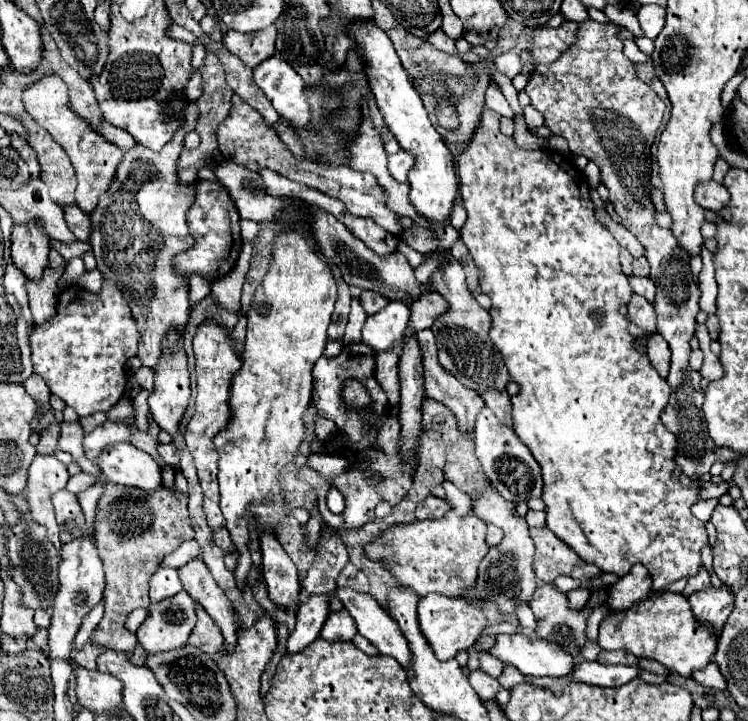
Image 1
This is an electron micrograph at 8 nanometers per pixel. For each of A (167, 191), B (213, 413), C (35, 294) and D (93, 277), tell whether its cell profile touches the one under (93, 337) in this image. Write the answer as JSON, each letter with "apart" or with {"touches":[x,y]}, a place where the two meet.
{"A":{"touches":[130,310]},"B":"apart","C":{"touches":[53,314]},"D":{"touches":[91,290]}}

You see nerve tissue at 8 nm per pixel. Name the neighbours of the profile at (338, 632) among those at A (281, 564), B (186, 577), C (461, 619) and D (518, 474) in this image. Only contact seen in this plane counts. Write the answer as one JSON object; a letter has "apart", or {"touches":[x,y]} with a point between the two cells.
{"A":"apart","B":"apart","C":"apart","D":"apart"}

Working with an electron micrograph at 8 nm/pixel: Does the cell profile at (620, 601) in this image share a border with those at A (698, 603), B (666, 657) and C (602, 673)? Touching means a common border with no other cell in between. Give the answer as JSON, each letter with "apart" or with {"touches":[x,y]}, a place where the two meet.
{"A":"apart","B":{"touches":[632,605]},"C":"apart"}

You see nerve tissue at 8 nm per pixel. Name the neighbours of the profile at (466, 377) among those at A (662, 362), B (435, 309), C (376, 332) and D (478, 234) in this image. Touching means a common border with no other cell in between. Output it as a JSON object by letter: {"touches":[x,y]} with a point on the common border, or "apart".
{"A":"apart","B":{"touches":[448,304]},"C":"apart","D":{"touches":[496,346]}}

